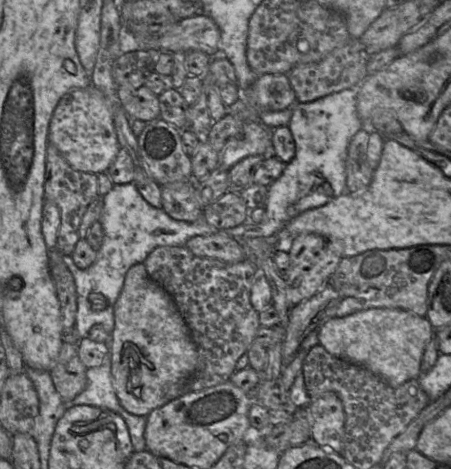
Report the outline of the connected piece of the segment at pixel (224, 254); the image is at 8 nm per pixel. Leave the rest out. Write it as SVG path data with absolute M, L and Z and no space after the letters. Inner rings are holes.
M225 233L194 236L185 247L200 258L219 259L226 263L238 263L245 259L238 241Z

